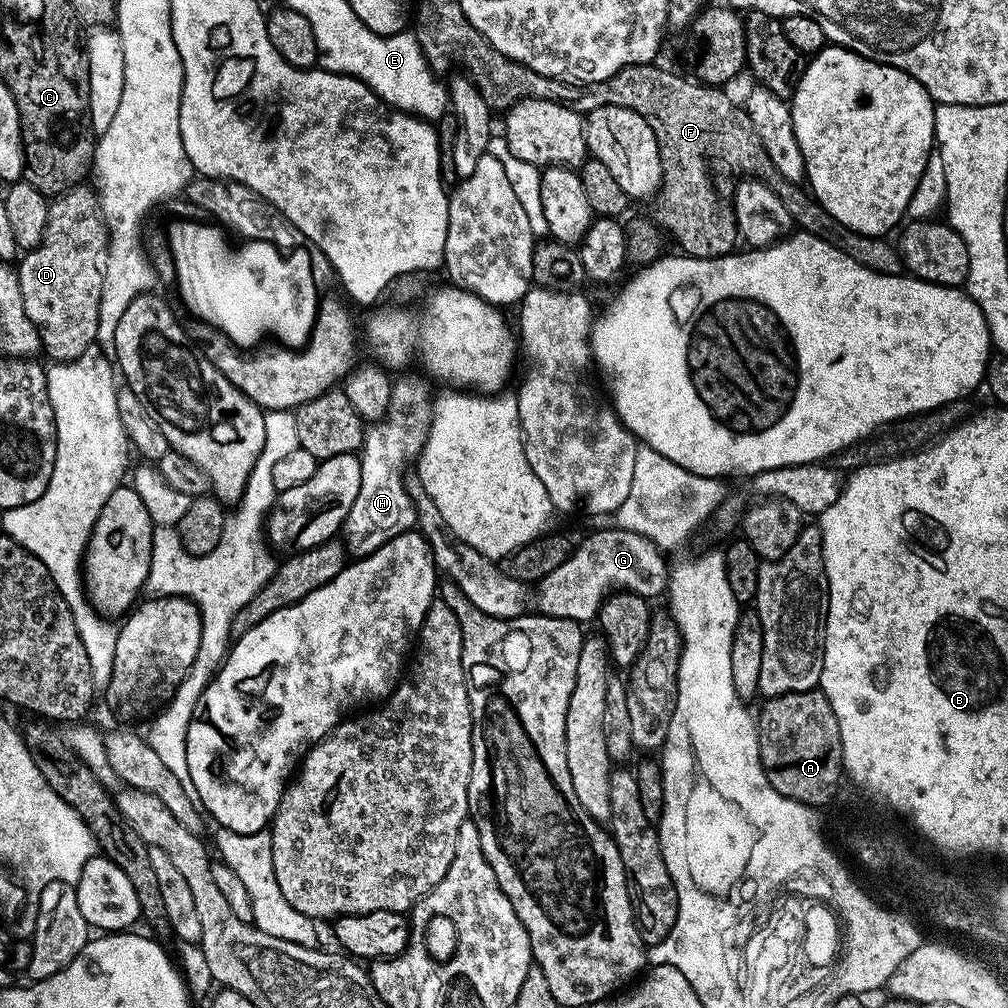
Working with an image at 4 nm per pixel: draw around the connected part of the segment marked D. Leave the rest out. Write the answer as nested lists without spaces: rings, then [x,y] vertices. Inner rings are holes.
[[[87,183],[77,184],[67,194],[55,197],[48,206],[44,241],[37,248],[25,251],[23,256],[18,264],[22,302],[26,306],[26,318],[30,318],[38,330],[43,351],[48,351],[47,359],[52,362],[77,360],[96,343],[98,306],[102,298],[104,263],[108,257],[108,228],[100,214],[100,198],[95,187]]]

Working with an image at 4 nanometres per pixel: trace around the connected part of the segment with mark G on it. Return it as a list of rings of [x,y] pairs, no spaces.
[[[619,526],[611,527],[600,528],[597,532],[590,533],[581,544],[577,543],[573,547],[570,559],[562,562],[562,566],[558,566],[558,570],[546,574],[546,578],[539,581],[539,611],[543,615],[566,618],[577,622],[585,622],[584,620],[595,621],[599,617],[600,608],[604,604],[605,598],[617,590],[633,592],[645,598],[653,598],[652,596],[663,597],[665,595],[670,579],[670,564],[664,561],[665,553],[642,534],[634,534],[630,530]]]

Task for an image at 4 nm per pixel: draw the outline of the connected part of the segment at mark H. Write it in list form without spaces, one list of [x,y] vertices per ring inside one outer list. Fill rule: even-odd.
[[[423,375],[420,376],[404,376],[401,380],[393,379],[387,416],[367,429],[364,446],[359,453],[362,486],[358,486],[358,498],[354,498],[354,506],[350,506],[342,529],[342,543],[349,557],[369,556],[386,542],[398,538],[403,532],[416,528],[416,507],[412,505],[412,499],[408,493],[405,473],[402,474],[400,471],[407,466],[408,459],[410,464],[413,458],[419,457],[420,451],[424,448],[424,440],[428,436],[428,427],[432,425],[434,391],[432,392],[431,386],[433,385]]]

